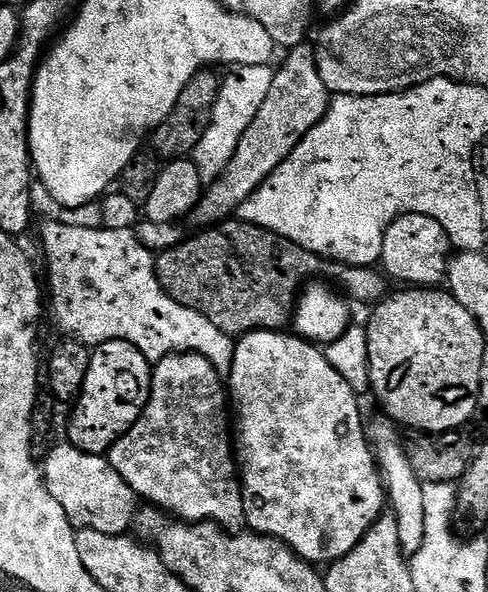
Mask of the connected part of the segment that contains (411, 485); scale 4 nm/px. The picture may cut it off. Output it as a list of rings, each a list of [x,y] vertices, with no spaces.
[[[380,416],[381,419],[372,423],[367,429],[370,444],[377,456],[379,468],[382,470],[382,478],[386,485],[387,499],[392,511],[396,516],[396,524],[399,526],[400,548],[406,558],[410,559],[422,548],[426,514],[424,512],[423,489],[421,479],[411,468],[408,452],[403,441],[399,439],[400,430],[388,416]]]

